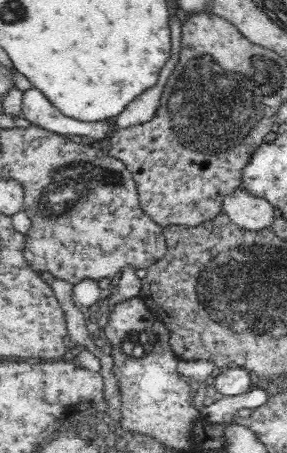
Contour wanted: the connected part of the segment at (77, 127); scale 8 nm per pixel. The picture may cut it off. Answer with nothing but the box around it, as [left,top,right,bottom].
[22,87,112,142]

